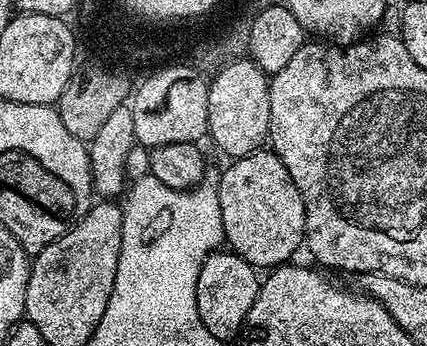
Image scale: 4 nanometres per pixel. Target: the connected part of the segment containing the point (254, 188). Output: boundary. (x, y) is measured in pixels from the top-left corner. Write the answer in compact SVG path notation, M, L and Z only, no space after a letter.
M261 149L241 159L233 159L229 167L218 178L220 204L222 205L222 225L227 246L237 255L257 269L275 269L287 264L288 259L305 242L304 238L304 202L286 173L286 165L271 149Z

